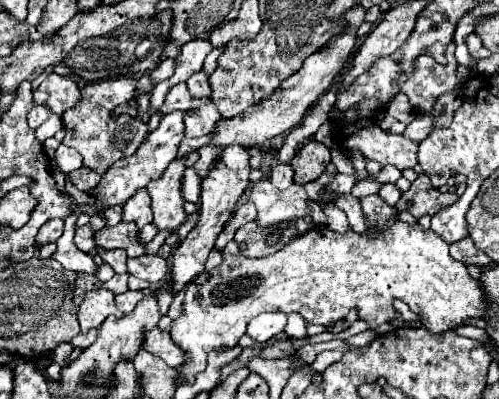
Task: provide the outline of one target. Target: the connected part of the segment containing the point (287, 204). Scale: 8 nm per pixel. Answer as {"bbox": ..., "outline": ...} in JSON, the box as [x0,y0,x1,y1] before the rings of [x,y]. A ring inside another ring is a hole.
{"bbox":[250,179,310,227],"outline":[[[262,179],[254,183],[250,201],[254,201],[258,209],[256,221],[265,227],[310,215],[308,193],[296,183],[286,191],[278,191],[270,181]]]}

